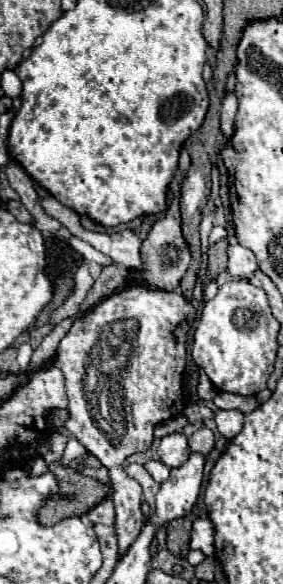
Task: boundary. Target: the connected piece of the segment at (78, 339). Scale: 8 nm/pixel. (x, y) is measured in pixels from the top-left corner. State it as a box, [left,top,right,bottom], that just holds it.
[55,286,195,560]

